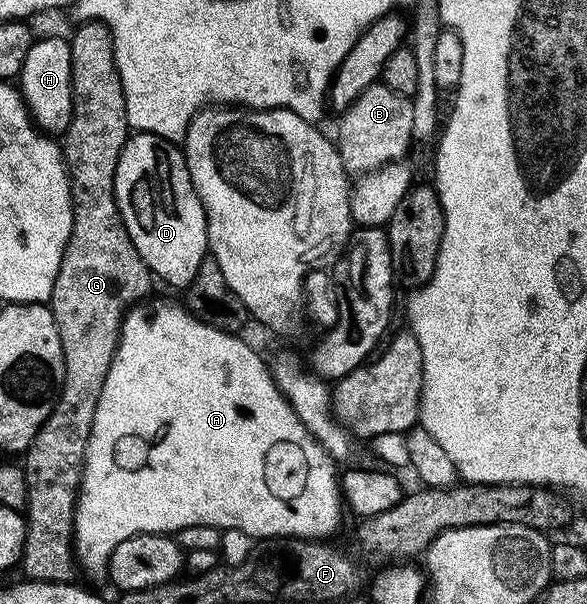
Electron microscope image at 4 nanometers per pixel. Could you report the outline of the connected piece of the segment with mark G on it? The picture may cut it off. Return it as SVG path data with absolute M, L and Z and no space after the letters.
M84 21L77 26L79 29L74 34L69 34L70 54L72 55L72 95L74 96L74 106L72 107L72 119L69 127L66 128L64 140L61 142L62 155L66 158L66 170L70 176L70 194L74 204L74 218L72 219L72 231L66 244L66 250L60 263L60 271L56 275L56 283L52 287L52 295L48 302L52 315L56 319L56 327L60 331L60 343L64 351L64 383L58 391L58 401L54 405L52 415L40 427L36 439L32 439L29 449L24 454L24 468L26 470L26 507L24 516L26 519L26 538L24 539L24 551L20 569L23 569L25 576L32 581L65 581L67 583L75 580L76 558L74 555L74 508L78 502L78 486L82 483L82 468L86 462L86 452L88 451L88 439L92 435L92 419L98 410L100 403L100 391L104 387L104 379L110 370L110 364L114 358L114 353L118 350L118 336L122 333L122 318L126 315L126 310L132 305L139 304L142 297L150 289L152 274L150 268L144 263L124 227L124 219L118 210L116 203L116 163L120 159L120 151L124 147L128 134L131 132L130 124L126 121L126 100L124 99L124 87L120 79L120 71L116 67L116 51L114 50L114 40L112 31L103 21Z

